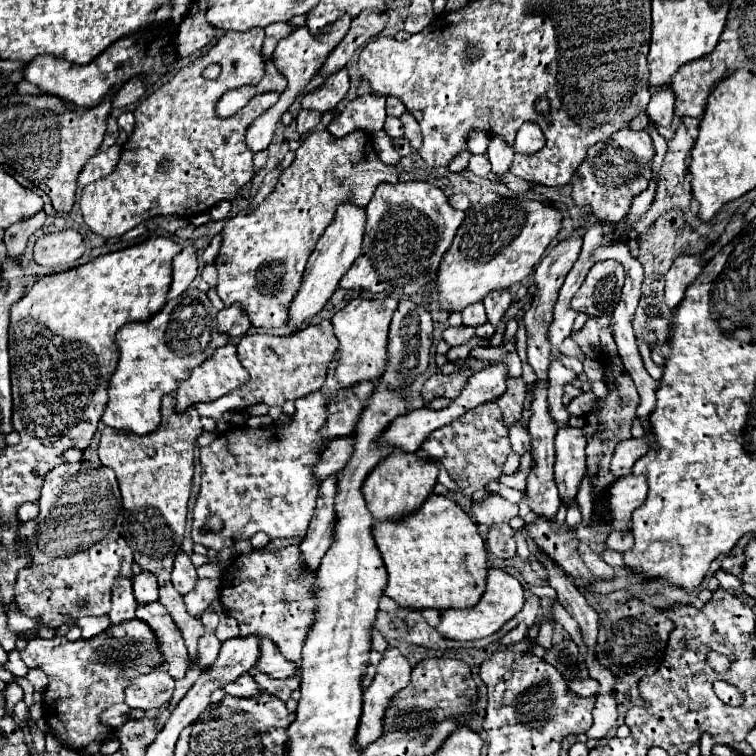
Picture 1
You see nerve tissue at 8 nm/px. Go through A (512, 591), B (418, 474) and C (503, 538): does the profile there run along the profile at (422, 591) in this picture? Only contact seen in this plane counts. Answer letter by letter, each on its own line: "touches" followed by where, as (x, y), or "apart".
A: touches (479, 598)
B: touches (406, 513)
C: touches (485, 545)

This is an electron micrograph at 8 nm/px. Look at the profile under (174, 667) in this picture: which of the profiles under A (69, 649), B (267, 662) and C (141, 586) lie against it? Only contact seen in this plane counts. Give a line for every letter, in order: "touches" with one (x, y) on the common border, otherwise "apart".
A: touches (154, 632)
B: apart
C: touches (147, 602)

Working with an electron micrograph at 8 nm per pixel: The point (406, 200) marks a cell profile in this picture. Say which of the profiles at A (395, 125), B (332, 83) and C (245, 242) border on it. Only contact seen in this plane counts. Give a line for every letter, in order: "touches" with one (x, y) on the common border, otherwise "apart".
A: apart
B: apart
C: touches (377, 187)

